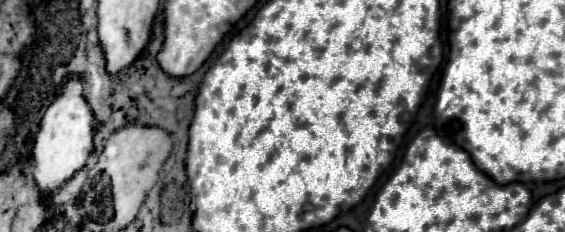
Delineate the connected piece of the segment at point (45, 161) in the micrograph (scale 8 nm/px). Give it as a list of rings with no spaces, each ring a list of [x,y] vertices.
[[[70,76],[66,86],[58,92],[56,100],[48,106],[32,148],[34,182],[44,202],[48,202],[56,192],[60,192],[60,188],[74,176],[74,172],[84,168],[86,158],[92,152],[92,136],[92,110],[84,100],[82,80],[78,76]]]

